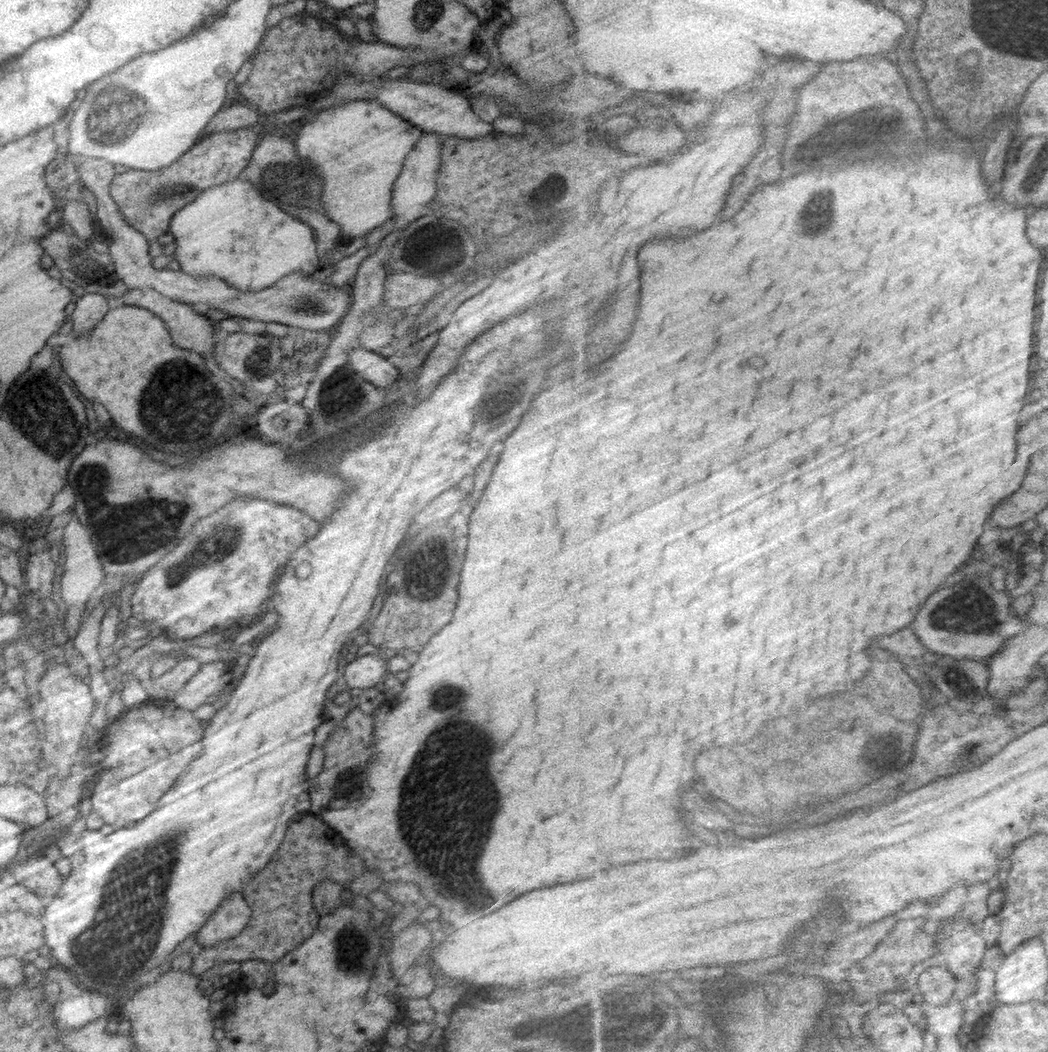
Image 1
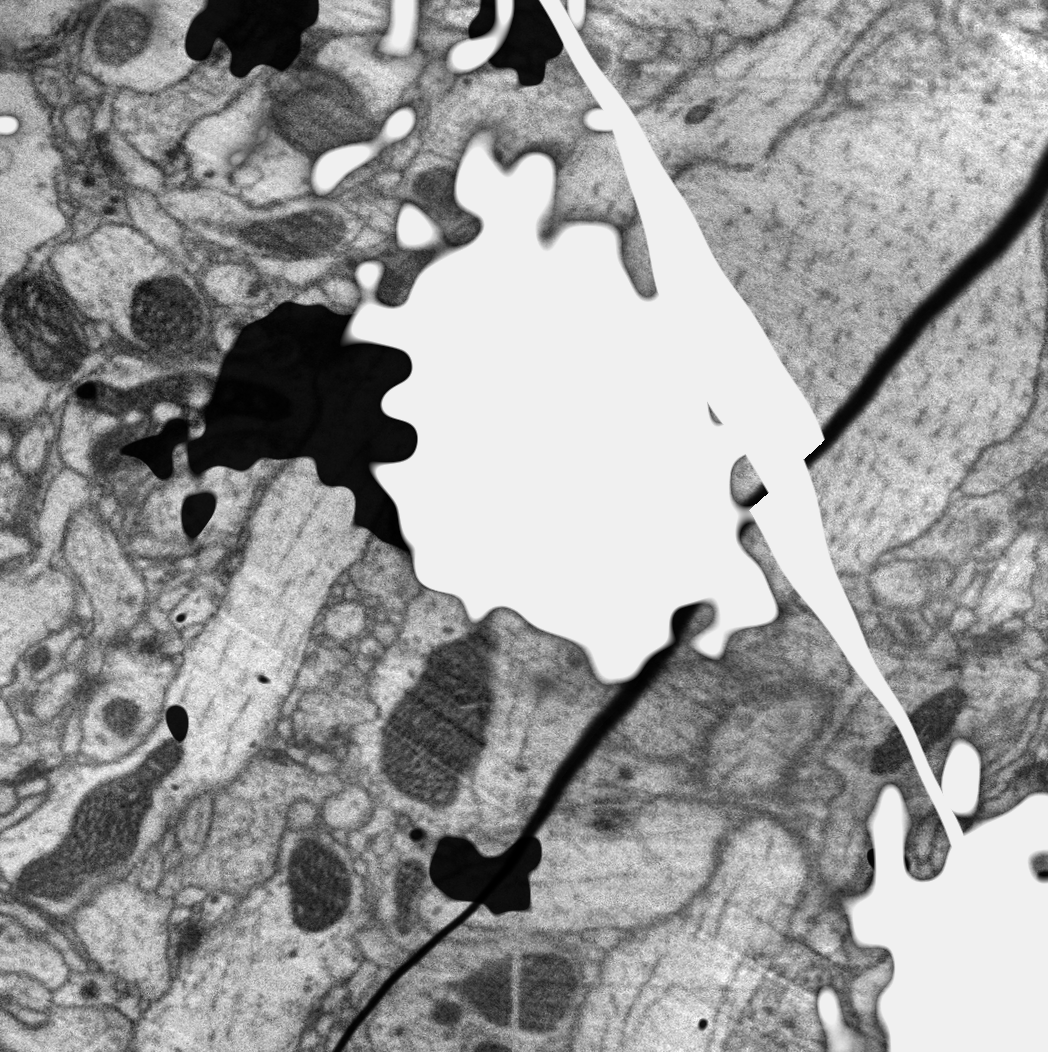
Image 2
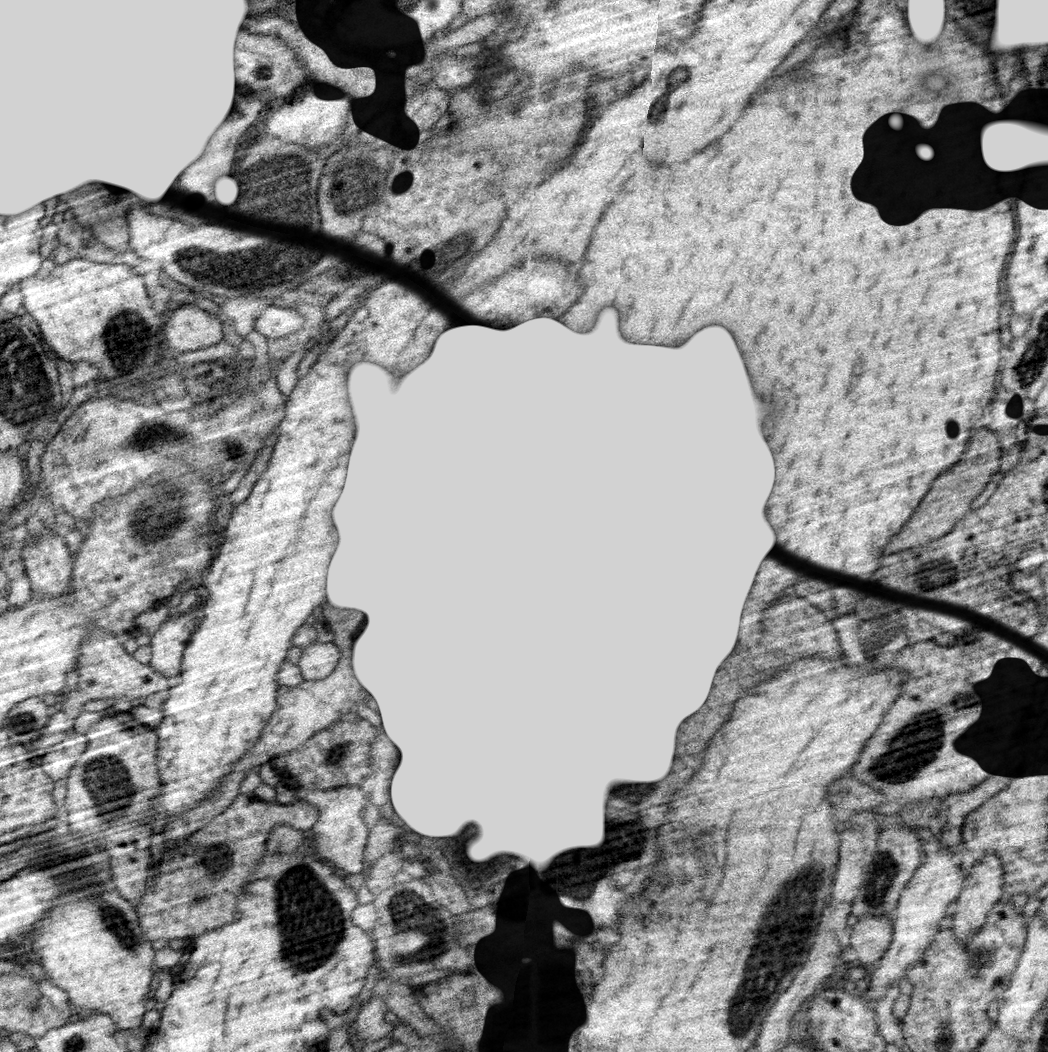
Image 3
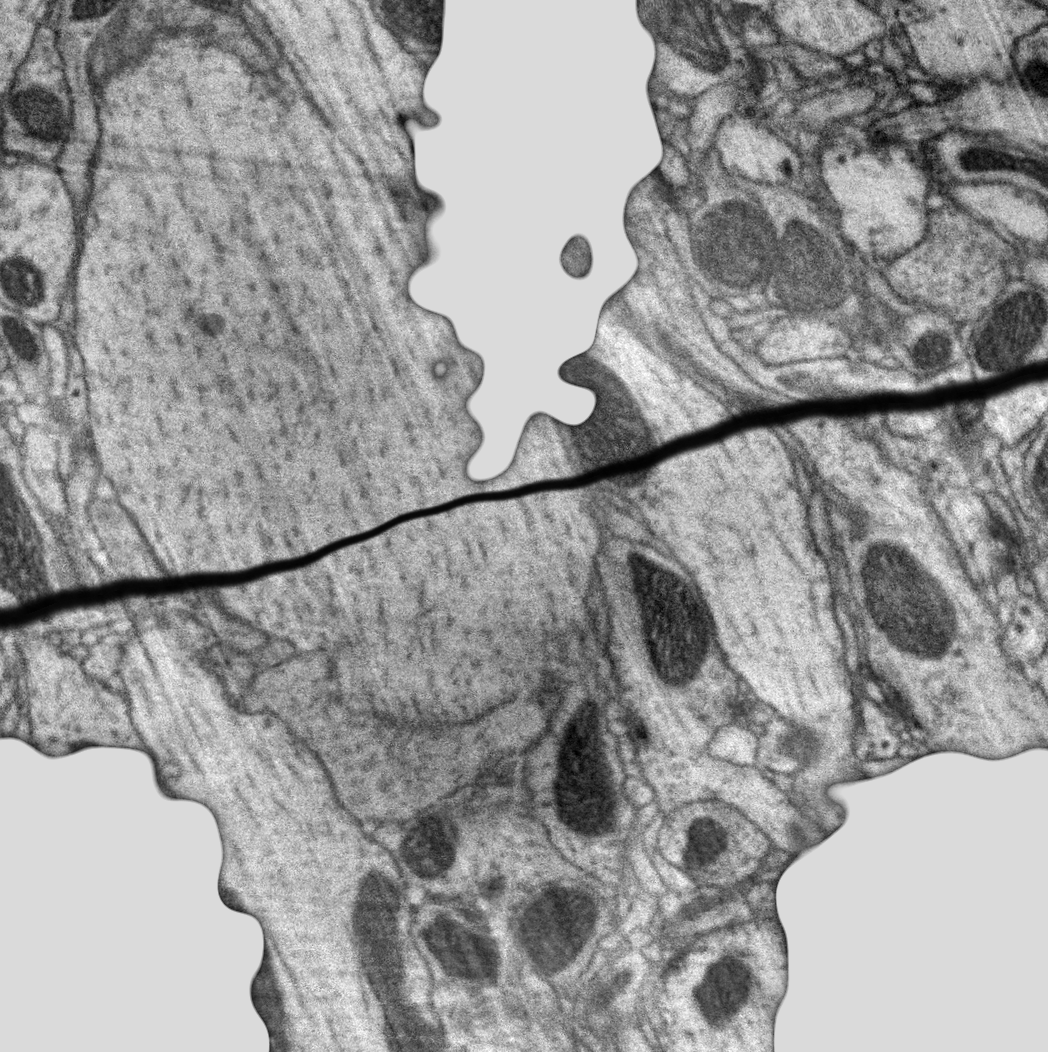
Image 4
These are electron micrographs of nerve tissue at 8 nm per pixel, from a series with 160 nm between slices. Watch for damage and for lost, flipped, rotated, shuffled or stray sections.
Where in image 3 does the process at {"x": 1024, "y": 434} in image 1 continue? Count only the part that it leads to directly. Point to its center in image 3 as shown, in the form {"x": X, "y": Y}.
{"x": 950, "y": 500}

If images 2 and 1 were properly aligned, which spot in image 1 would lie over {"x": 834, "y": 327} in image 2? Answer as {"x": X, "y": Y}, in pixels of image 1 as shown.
{"x": 779, "y": 375}

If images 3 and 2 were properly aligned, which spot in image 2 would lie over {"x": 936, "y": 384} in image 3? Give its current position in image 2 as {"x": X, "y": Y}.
{"x": 993, "y": 335}

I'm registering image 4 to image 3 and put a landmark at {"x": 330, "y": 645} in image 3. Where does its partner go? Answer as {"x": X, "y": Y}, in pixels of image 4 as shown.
{"x": 728, "y": 725}

